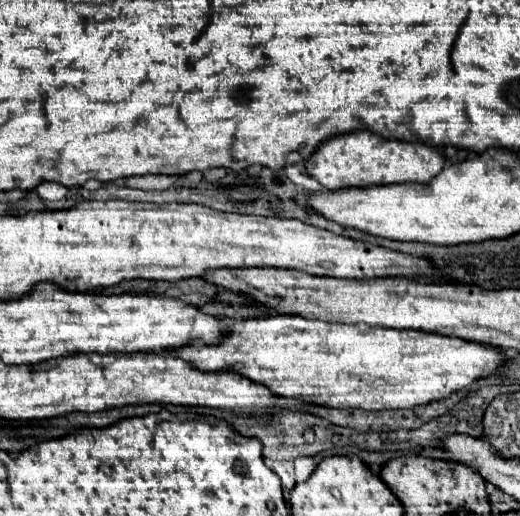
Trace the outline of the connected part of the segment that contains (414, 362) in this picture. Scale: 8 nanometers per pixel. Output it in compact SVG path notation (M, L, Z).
M300 315L242 319L228 327L218 345L194 341L172 351L198 371L234 371L268 387L278 397L294 397L334 409L410 409L442 399L494 373L502 353L456 337L372 327L366 323L326 323Z

